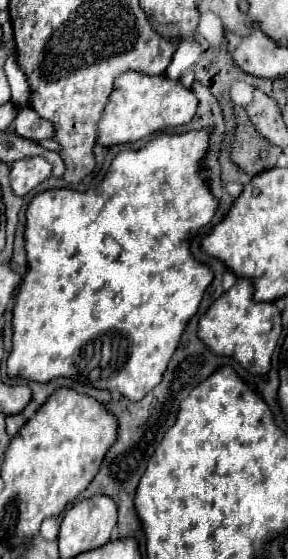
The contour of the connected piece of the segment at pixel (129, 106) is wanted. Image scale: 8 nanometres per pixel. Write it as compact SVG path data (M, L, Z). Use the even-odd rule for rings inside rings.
M126 71L114 81L114 91L104 111L104 119L98 125L98 143L104 147L118 143L136 143L152 133L188 125L196 113L196 97L192 89L186 89L180 81L172 81L166 75L144 75L138 71Z

